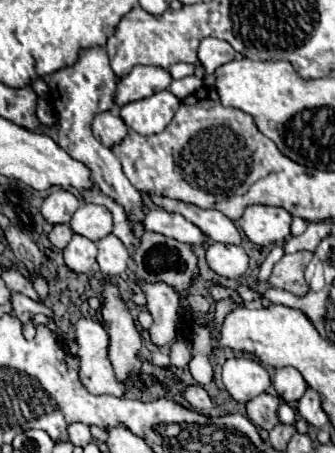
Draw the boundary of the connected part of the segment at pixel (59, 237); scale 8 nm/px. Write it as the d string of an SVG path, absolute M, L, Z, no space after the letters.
M64 223L64 225L54 225L54 229L50 231L50 241L58 247L64 249L72 239L72 229Z

